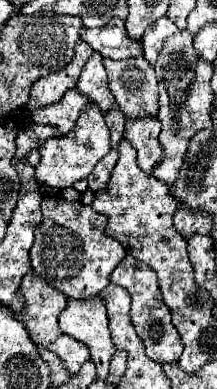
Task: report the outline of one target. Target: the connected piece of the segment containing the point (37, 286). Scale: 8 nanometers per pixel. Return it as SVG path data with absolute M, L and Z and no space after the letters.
M35 271L23 277L21 293L27 301L27 309L17 315L17 319L25 323L25 329L33 343L49 347L49 343L63 335L63 331L59 331L57 317L63 311L67 297L59 289L45 283L45 279L41 279Z

